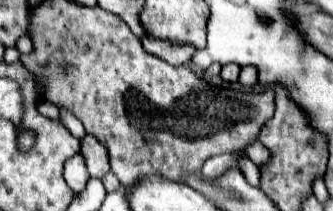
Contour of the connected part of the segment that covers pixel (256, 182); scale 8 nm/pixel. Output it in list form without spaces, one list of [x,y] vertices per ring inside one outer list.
[[[243,160],[241,168],[243,168],[243,174],[245,174],[247,182],[249,182],[251,186],[259,188],[259,186],[261,186],[261,172],[259,172],[259,168],[257,168],[251,160]]]

